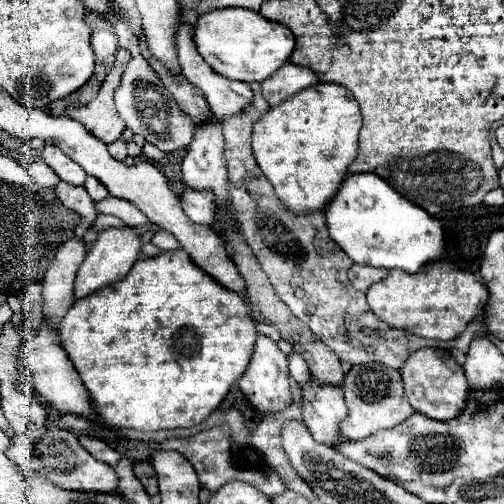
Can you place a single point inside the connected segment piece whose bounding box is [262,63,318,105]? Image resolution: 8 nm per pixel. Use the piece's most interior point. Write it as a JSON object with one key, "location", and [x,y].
{"location":[291,78]}

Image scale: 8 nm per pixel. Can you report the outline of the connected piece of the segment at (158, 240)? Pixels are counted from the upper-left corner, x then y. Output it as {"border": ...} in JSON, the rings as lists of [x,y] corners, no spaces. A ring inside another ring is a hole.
{"border":[[[160,231],[160,233],[154,233],[154,237],[152,237],[152,243],[156,245],[156,247],[160,247],[162,251],[174,251],[174,249],[178,249],[178,241],[168,233],[168,231]]]}

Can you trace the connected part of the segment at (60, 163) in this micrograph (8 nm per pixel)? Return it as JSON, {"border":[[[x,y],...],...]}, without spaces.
{"border":[[[44,145],[42,159],[56,171],[56,175],[72,185],[82,185],[86,179],[86,171],[74,163],[68,155],[64,155],[56,145]]]}

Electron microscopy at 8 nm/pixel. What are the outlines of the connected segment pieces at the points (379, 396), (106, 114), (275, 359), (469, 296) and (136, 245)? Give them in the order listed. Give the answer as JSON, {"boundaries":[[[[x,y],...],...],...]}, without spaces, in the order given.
{"boundaries":[[[[380,363],[352,365],[352,369],[344,375],[342,389],[344,389],[344,397],[346,397],[348,417],[344,421],[340,421],[340,431],[348,439],[364,439],[376,431],[392,429],[414,413],[412,405],[408,403],[408,399],[404,395],[402,377],[392,367],[386,367]]],[[[112,71],[106,75],[98,95],[94,101],[90,101],[88,105],[82,107],[70,107],[66,111],[68,117],[80,121],[94,137],[98,137],[104,143],[112,143],[116,139],[120,139],[122,131],[126,129],[124,119],[118,115],[116,107],[114,107],[114,85],[112,79]]],[[[258,333],[258,339],[254,343],[252,359],[250,359],[244,375],[238,379],[238,385],[240,385],[242,393],[252,401],[252,405],[260,411],[262,417],[286,409],[288,407],[288,399],[290,399],[288,357],[276,347],[276,343],[272,339],[268,339],[268,337]]],[[[440,259],[438,263],[428,263],[428,267],[422,267],[418,273],[398,269],[388,271],[380,283],[374,283],[366,291],[366,297],[372,311],[392,327],[416,333],[420,337],[448,341],[458,337],[466,325],[482,313],[488,301],[488,289],[476,279],[474,273]]],[[[128,225],[104,229],[104,231],[98,235],[94,247],[90,249],[86,261],[82,263],[82,267],[80,267],[78,275],[76,275],[74,297],[76,297],[76,299],[82,299],[82,297],[94,293],[96,289],[108,285],[108,283],[120,281],[120,279],[130,271],[130,267],[136,263],[136,259],[138,259],[138,255],[140,255],[140,245],[142,245],[140,237],[142,237],[142,235],[136,231],[136,227],[128,227]]]]}

